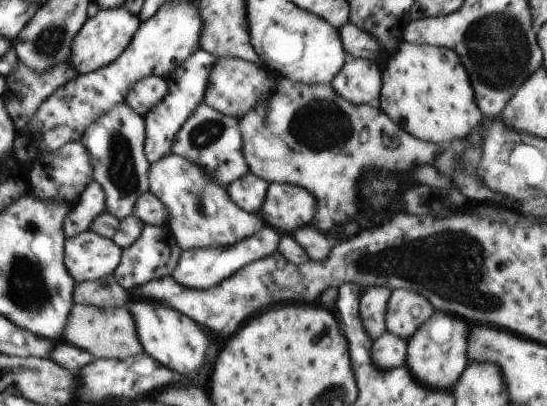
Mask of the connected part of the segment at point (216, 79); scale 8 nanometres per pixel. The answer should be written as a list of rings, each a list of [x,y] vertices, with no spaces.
[[[218,57],[209,76],[203,102],[222,114],[240,120],[262,102],[266,105],[266,101],[273,96],[277,80],[272,74],[276,72],[272,72],[260,63],[238,57]]]

